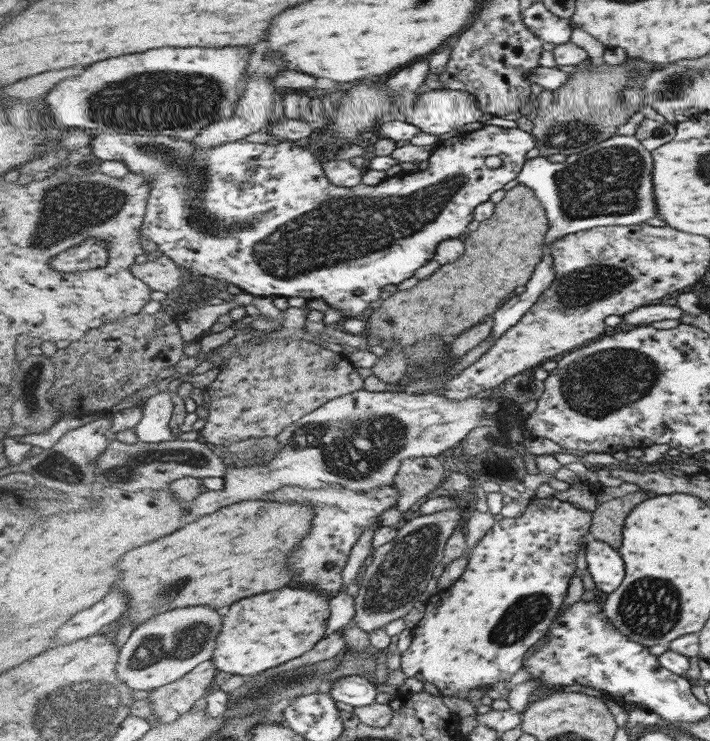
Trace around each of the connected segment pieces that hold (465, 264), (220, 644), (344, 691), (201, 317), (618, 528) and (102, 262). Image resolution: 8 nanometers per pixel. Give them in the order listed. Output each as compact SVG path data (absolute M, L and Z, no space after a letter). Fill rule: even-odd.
M518 184L509 189L504 199L496 204L494 215L481 222L476 231L468 233L464 238L466 253L457 262L440 265L431 276L421 279L411 289L391 294L379 308L373 310L367 319L371 331L368 340L375 346L381 339L388 342L395 339L405 347L431 335L449 341L459 336L461 332L469 330L471 326L479 324L481 320L485 320L485 316L493 316L493 312L501 306L501 302L513 296L511 292L515 292L517 286L526 286L532 279L533 272L544 260L545 237L549 233L549 225L547 212L533 188Z
M281 588L277 592L267 592L261 596L251 596L247 600L239 600L231 606L229 614L225 616L225 628L217 638L217 650L213 653L213 662L217 669L244 680L255 675L264 674L270 669L281 667L285 662L295 661L313 651L316 645L327 635L328 622L331 618L332 596L319 592L315 588Z
M347 676L333 684L330 695L336 701L356 708L375 703L379 694L377 688L369 680L365 680L361 676Z
M224 302L218 305L205 305L198 309L178 315L177 321L180 324L180 331L187 343L198 341L209 328L217 322L219 316L227 314L234 307L244 307L232 302Z
M637 490L596 506L592 522L592 536L612 545L613 548L621 548L625 518L637 504L653 496L655 494L651 491Z
M85 240L85 244L61 252L53 257L50 264L59 272L78 272L103 268L110 259L110 252L101 240Z

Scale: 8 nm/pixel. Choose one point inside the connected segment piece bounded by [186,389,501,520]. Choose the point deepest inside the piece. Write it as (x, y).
(358, 441)

